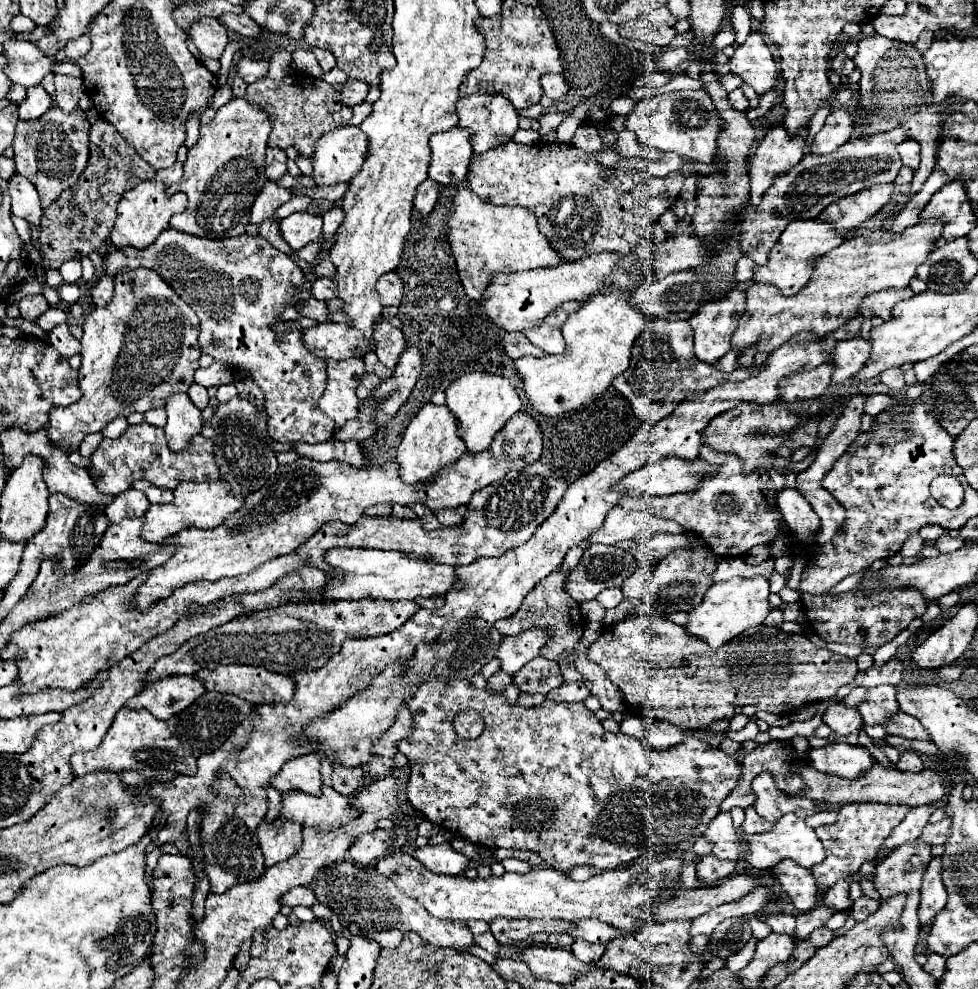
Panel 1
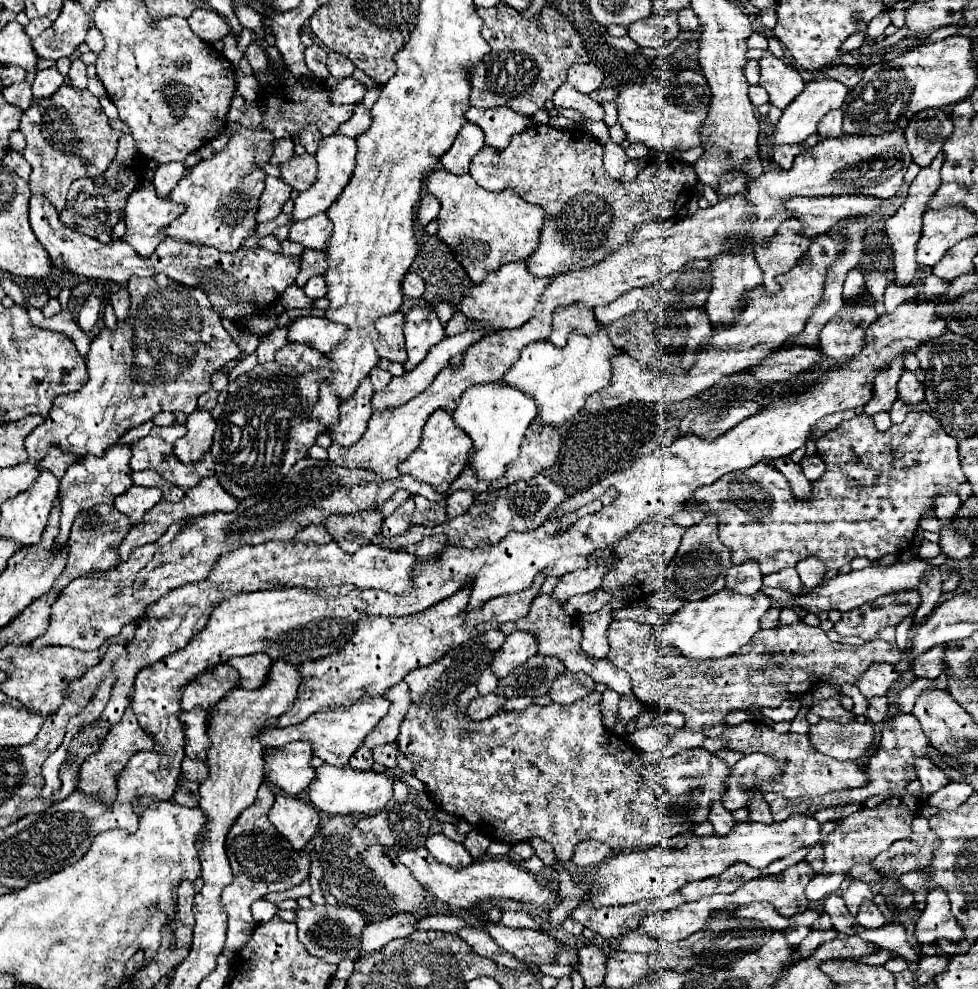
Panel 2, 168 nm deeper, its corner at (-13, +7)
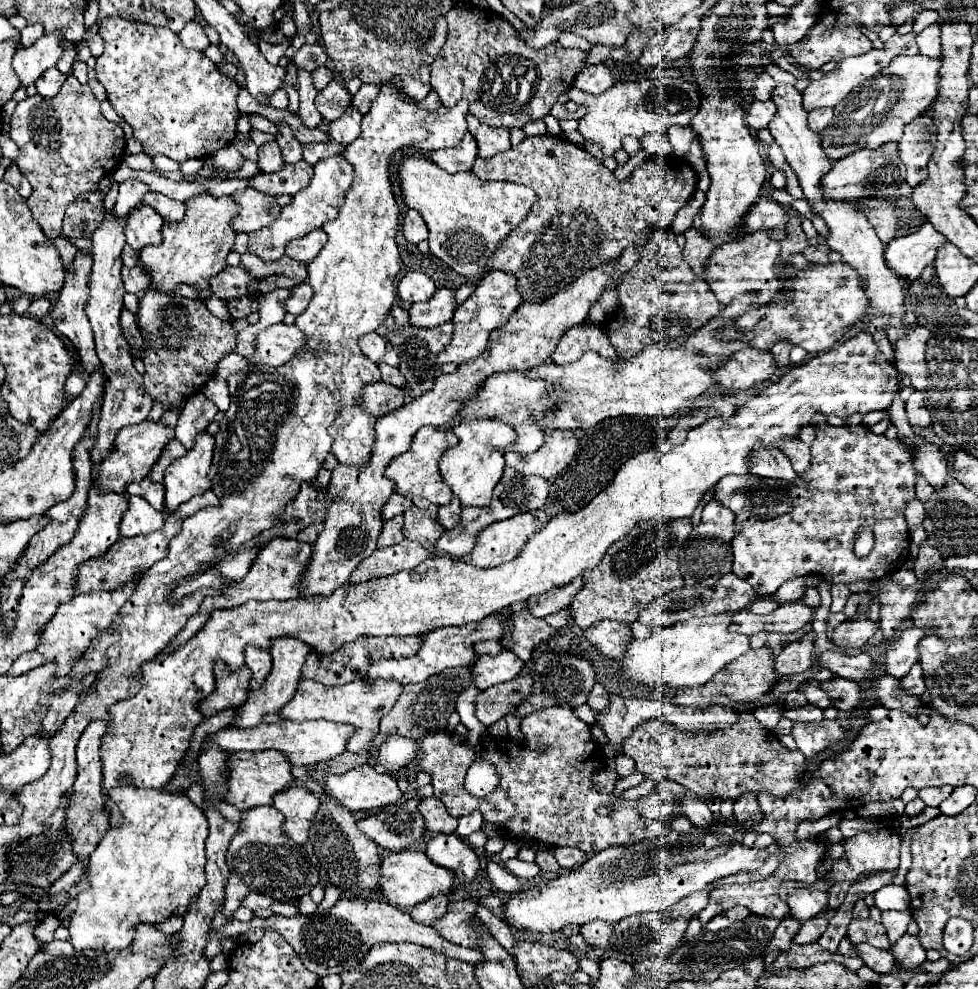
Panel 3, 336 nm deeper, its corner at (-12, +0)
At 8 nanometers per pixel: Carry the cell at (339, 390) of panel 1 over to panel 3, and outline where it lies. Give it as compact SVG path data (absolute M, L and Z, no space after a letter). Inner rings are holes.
M360 405L342 407L338 419L330 427L330 435L334 437L332 455L344 465L364 467L372 455L376 431L376 419L368 415Z

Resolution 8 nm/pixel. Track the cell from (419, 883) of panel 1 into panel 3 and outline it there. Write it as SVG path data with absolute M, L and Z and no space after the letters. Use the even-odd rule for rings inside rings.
M400 851L400 853L388 853L384 859L382 859L382 879L378 883L378 893L382 893L382 897L400 907L400 909L406 909L406 907L414 907L418 903L422 903L424 899L430 899L432 895L438 895L438 893L444 893L450 889L452 885L452 871L440 867L440 865L434 865L426 853L422 851Z

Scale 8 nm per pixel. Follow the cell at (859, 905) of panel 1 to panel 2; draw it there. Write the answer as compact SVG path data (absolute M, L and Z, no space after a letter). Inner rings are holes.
M873 900L861 904L861 910L859 910L859 914L857 914L857 922L859 922L861 926L865 926L865 928L881 928L881 926L887 924L881 908L879 908Z

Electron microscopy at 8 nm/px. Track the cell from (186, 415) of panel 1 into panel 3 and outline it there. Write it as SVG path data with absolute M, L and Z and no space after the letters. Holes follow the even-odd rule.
M200 433L196 437L194 449L190 449L184 457L176 459L164 473L164 509L174 513L180 503L188 501L194 495L202 495L212 487L208 479L208 471L212 465L214 453L214 437L208 433Z

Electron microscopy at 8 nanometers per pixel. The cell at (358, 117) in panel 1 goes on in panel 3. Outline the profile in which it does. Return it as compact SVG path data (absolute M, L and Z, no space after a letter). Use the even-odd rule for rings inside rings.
M328 141L328 143L304 143L302 145L302 159L308 163L308 165L316 165L320 159L324 157L330 157L330 155L336 155L336 153L342 153L346 145L342 143L336 143L336 141Z

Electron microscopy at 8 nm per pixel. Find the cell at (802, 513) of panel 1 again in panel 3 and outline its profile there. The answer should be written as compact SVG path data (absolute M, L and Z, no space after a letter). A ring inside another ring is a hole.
M756 447L750 457L750 473L772 479L796 479L796 473L790 465L790 459L776 447Z

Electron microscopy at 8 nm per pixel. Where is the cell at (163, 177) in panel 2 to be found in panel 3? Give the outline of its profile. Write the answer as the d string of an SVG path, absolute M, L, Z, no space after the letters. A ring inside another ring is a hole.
M146 193L142 197L142 203L150 205L170 225L182 221L184 213L186 213L186 205L184 203L178 203L178 201L166 197L166 195L160 195L160 193Z

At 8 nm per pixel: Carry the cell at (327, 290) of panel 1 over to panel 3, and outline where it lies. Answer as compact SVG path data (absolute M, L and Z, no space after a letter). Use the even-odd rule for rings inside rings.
M300 283L300 285L292 287L292 295L284 303L284 309L292 315L300 315L300 311L304 311L304 307L308 307L308 299L312 299L312 287L308 287L308 283Z

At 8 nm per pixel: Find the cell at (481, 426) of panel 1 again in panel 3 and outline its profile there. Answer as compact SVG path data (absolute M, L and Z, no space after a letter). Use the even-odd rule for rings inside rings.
M472 419L468 423L460 423L454 429L458 443L444 451L440 459L440 475L444 483L458 495L462 507L486 507L492 501L492 489L502 477L504 471L504 453L498 449L512 449L516 441L516 433L512 427L498 423L496 419Z

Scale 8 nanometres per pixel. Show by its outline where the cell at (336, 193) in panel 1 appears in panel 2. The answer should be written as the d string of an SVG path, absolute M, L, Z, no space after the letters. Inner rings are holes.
M307 152L303 156L293 156L293 160L289 160L289 164L281 166L281 178L299 192L307 190L317 180L313 176L315 172L317 172L317 160L311 158L311 154L307 154Z

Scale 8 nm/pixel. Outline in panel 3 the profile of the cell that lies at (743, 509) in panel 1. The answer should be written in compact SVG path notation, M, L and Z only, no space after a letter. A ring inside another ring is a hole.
M816 415L813 419L814 423L822 423L822 425L824 425L824 431L816 431L816 439L814 439L814 443L812 443L810 467L808 467L808 471L800 473L794 483L788 483L788 481L782 481L782 479L762 479L762 477L752 475L752 473L748 473L748 475L728 475L728 477L720 479L718 489L716 489L716 493L714 493L714 497L720 499L720 503L724 503L726 507L730 507L730 509L734 511L734 515L736 515L736 535L734 535L734 539L732 539L732 551L734 551L732 571L734 571L740 579L748 581L760 597L770 597L770 595L774 595L776 589L778 589L784 581L794 579L794 577L802 577L802 575L820 575L820 577L824 577L826 581L830 581L832 585L838 585L838 583L856 583L856 581L878 581L878 579L882 579L882 577L892 575L900 565L906 563L906 559L908 559L908 555L910 555L910 549L908 549L908 545L910 545L910 541L908 541L908 525L906 525L904 509L906 509L908 501L914 497L914 479L916 479L916 475L918 475L918 471L914 469L914 465L912 465L912 461L910 461L910 459L912 459L912 445L906 443L906 441L898 441L898 439L890 441L890 439L886 439L884 435L874 435L866 425L854 425L854 427L842 425L842 427L834 427L828 425L825 416ZM864 525L872 527L876 541L874 541L874 547L872 547L870 555L864 557L864 559L860 559L860 557L856 557L856 553L854 553L854 539L856 539L856 531L858 531L860 527L864 527Z

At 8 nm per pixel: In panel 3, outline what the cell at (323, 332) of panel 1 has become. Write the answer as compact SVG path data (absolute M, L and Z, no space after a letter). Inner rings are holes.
M276 323L256 335L256 355L248 363L278 367L296 355L296 351L304 345L304 339L306 337L300 335L300 329L296 325Z

